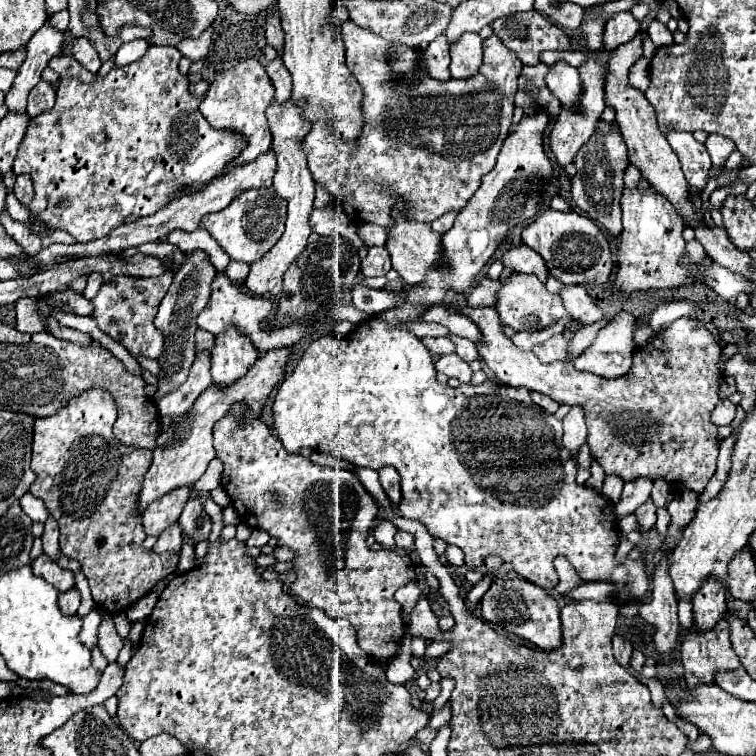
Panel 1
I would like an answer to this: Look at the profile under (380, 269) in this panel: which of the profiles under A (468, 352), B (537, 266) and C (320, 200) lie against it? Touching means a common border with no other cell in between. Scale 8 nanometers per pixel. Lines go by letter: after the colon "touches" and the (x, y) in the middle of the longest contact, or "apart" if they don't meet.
A: apart
B: apart
C: apart

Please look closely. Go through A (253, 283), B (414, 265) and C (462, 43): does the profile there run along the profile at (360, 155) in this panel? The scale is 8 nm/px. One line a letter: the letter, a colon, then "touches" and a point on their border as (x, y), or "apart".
A: touches (306, 154)
B: touches (405, 214)
C: touches (478, 68)

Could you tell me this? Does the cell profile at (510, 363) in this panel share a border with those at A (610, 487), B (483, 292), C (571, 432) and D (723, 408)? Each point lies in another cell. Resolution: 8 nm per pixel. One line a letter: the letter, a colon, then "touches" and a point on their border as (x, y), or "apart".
A: touches (617, 473)
B: touches (477, 306)
C: touches (583, 409)
D: touches (710, 415)

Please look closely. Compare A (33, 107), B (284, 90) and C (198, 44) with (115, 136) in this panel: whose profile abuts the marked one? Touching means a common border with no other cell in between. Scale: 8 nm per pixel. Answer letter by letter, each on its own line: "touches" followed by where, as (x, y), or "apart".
A: touches (47, 109)
B: apart
C: touches (179, 50)

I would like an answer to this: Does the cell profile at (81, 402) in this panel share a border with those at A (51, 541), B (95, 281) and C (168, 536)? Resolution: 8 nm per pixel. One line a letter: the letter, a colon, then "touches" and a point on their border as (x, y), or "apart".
A: touches (58, 529)
B: apart
C: touches (165, 551)

